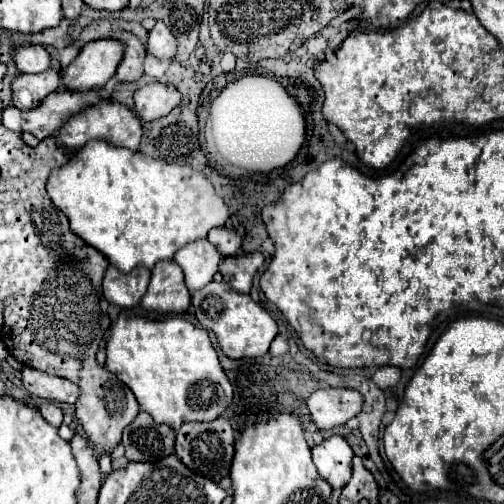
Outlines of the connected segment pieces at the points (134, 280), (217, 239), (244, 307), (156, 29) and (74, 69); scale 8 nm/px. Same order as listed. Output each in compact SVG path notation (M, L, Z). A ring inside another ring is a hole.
M108 269L104 275L104 297L108 303L122 309L132 309L140 303L150 283L148 269L134 269L132 273L120 273L118 269Z
M212 229L212 233L208 233L208 241L222 257L234 257L242 251L242 239L232 229Z
M212 281L204 289L192 295L192 305L196 309L196 319L208 331L214 331L222 353L230 359L258 359L268 353L270 343L274 341L278 327L274 319L262 309L258 303L250 299L250 295L236 293L226 281Z
M156 21L156 25L150 29L146 49L150 55L164 61L172 59L172 55L176 53L176 39L170 33L170 29L164 25L164 21Z
M98 39L86 43L78 57L62 71L62 83L70 91L102 89L120 63L120 43L112 39Z

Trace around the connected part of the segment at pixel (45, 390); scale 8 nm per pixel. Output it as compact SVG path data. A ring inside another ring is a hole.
M22 367L22 383L32 395L60 403L74 403L80 393L80 389L72 381L34 367Z

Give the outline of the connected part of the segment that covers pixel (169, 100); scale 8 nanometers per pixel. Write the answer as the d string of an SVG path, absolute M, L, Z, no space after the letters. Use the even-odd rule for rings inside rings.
M150 83L134 93L134 111L142 121L156 121L180 103L180 93L162 83Z

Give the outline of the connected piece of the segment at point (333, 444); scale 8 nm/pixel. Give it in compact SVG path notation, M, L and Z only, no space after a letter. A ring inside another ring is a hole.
M332 435L320 445L312 447L312 459L320 477L332 485L332 489L342 489L352 475L352 449L344 437Z

